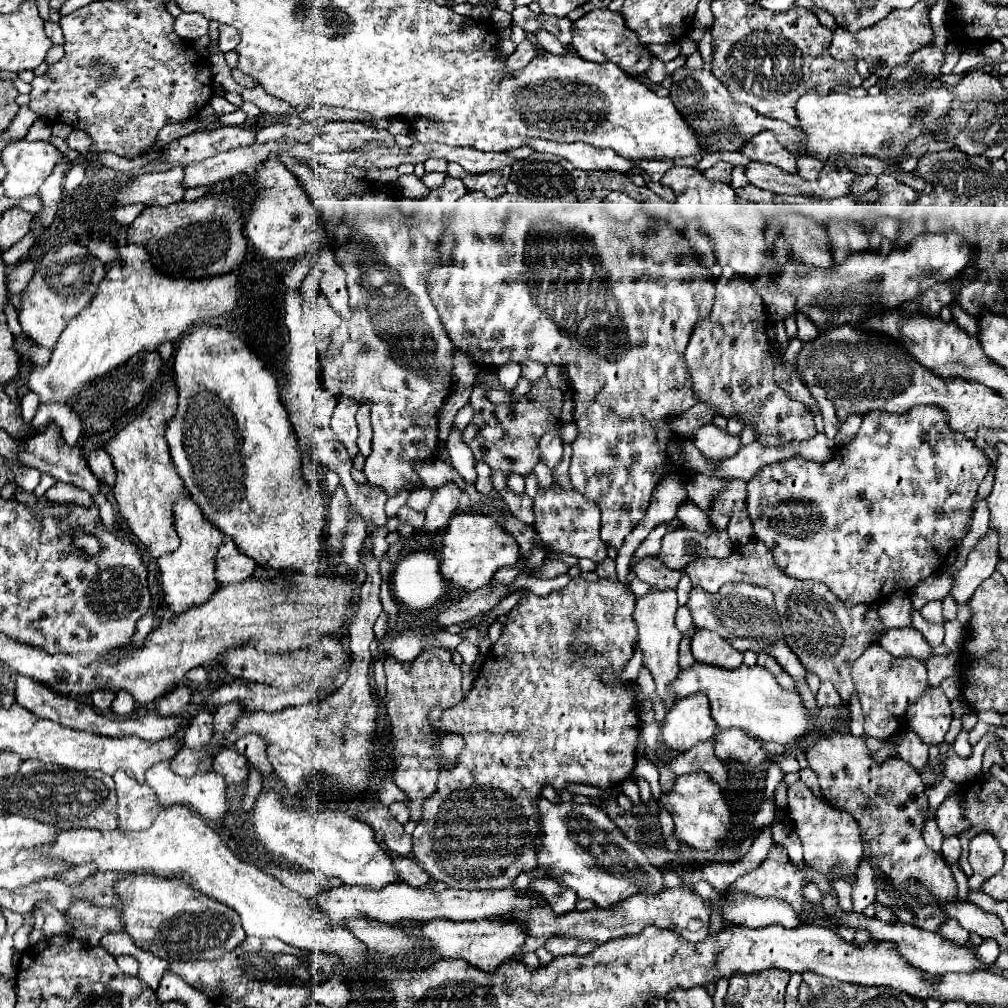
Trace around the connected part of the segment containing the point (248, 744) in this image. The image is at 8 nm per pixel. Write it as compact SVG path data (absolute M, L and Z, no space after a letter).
M246 734L242 738L236 740L234 748L244 754L260 772L264 778L268 778L272 774L272 768L270 768L270 762L266 758L266 752L264 752L264 740L258 736L258 734Z

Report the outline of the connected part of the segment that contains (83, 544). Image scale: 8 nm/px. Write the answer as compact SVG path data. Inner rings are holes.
M76 530L76 536L74 536L74 546L80 548L80 552L86 552L86 556L96 556L100 552L100 542L98 538L94 538L94 534L88 534L84 530Z

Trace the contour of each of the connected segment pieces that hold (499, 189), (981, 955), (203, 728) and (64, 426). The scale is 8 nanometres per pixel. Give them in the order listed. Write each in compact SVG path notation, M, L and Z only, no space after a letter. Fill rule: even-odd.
M448 166L448 174L462 178L462 182L468 190L480 190L488 198L496 198L496 196L502 196L506 192L504 184L508 182L510 168L504 168L504 176L502 176L498 170L492 174L468 174L460 166ZM502 178L504 178L504 182L502 182Z
M984 938L982 944L976 948L976 956L980 962L992 966L1000 954L1000 944L994 938Z
M202 706L196 716L192 718L186 734L184 734L184 740L186 740L186 748L194 748L194 750L200 750L204 744L208 744L210 736L212 736L212 712Z
M58 402L40 403L32 420L32 428L52 421L61 429L63 438L69 445L75 445L83 435L83 421L65 404Z

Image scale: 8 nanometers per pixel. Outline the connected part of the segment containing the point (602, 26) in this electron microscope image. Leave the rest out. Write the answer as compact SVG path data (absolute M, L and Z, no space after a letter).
M608 8L592 10L574 22L572 46L580 58L584 58L588 62L612 62L630 76L638 76L638 74L646 72L650 66L650 60L652 60L650 50L644 44L640 44L638 34L634 30L628 30L624 16L620 12L612 12Z

